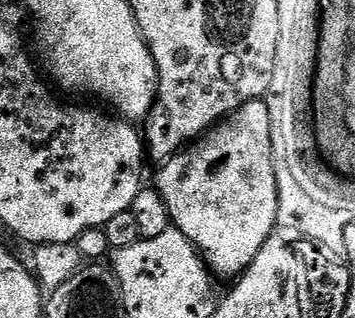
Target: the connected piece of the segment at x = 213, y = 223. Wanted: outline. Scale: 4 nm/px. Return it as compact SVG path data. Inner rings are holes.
M259 98L250 100L247 104L242 104L235 112L217 121L201 139L191 143L185 151L175 152L173 156L169 156L166 160L161 161L159 168L162 169L154 176L154 181L152 181L153 187L157 189L157 192L163 198L163 202L166 203L167 212L170 215L173 227L183 232L193 242L194 247L202 253L206 261L206 266L210 269L211 273L218 275L219 272L222 276L234 278L245 272L246 267L256 258L256 254L260 254L260 246L264 246L264 242L275 235L276 225L278 224L277 182L276 174L273 173L273 150L270 148L269 108L266 105L265 99Z

